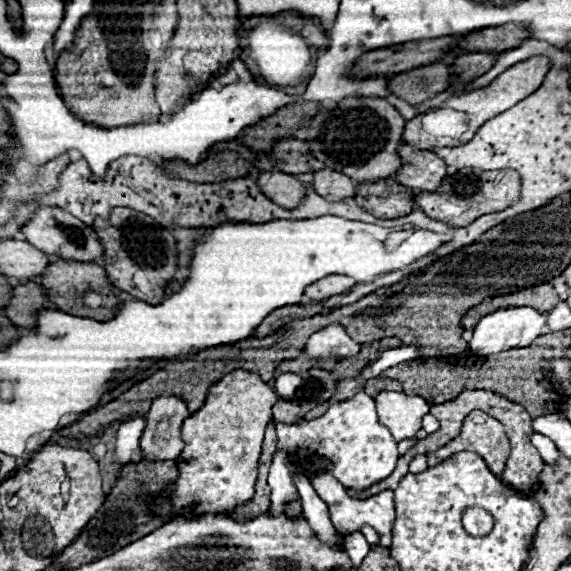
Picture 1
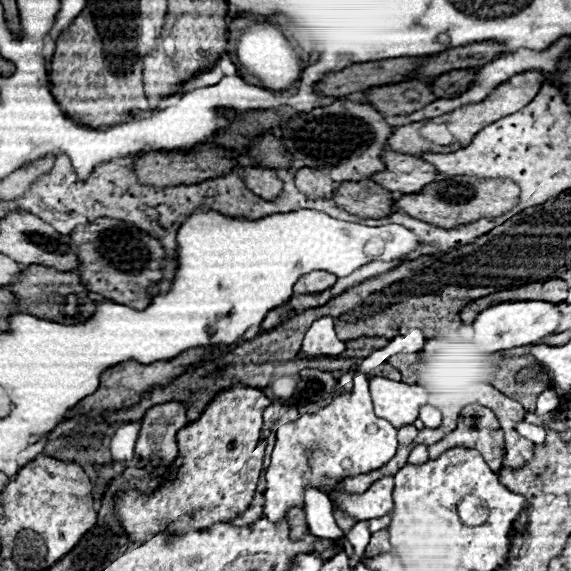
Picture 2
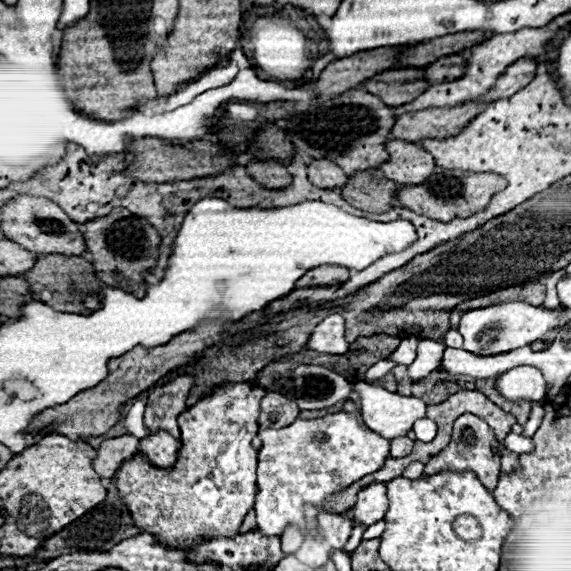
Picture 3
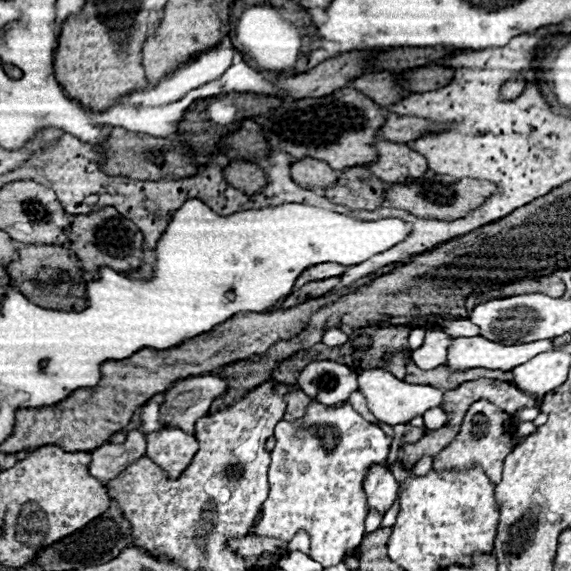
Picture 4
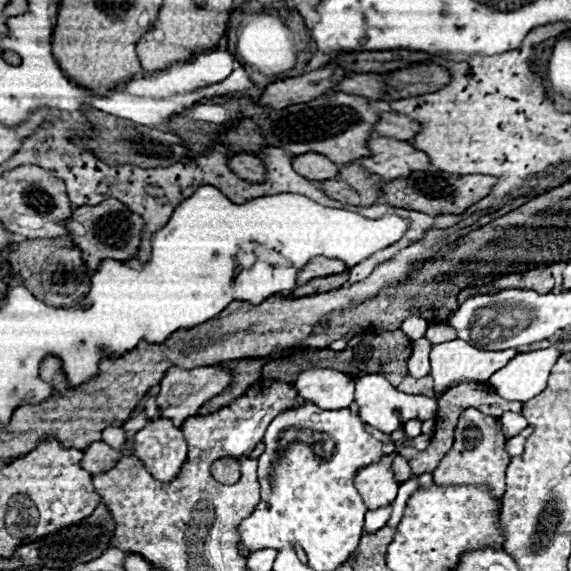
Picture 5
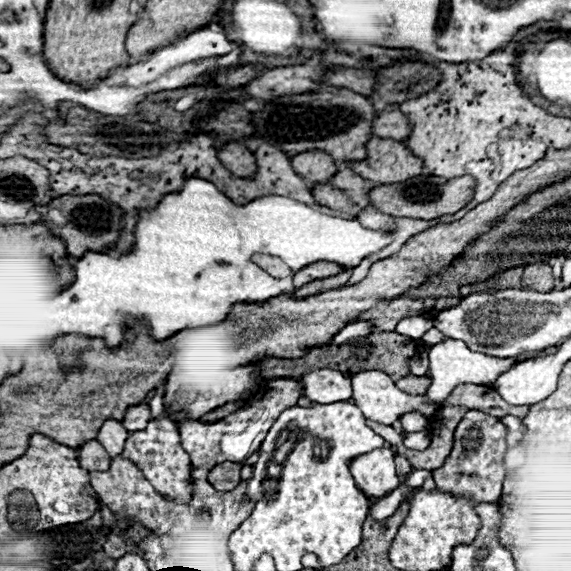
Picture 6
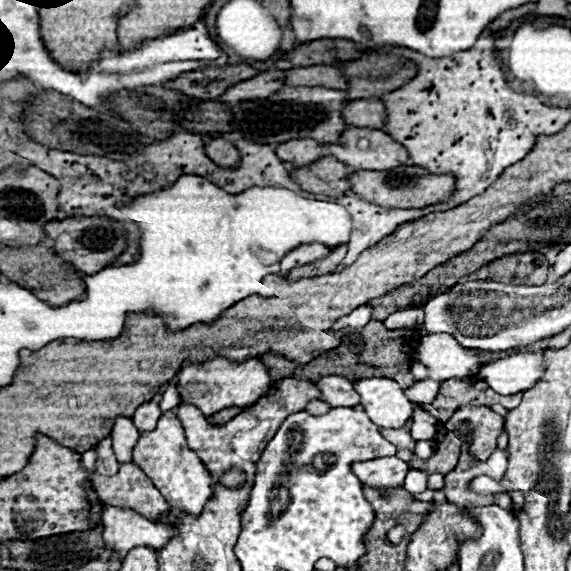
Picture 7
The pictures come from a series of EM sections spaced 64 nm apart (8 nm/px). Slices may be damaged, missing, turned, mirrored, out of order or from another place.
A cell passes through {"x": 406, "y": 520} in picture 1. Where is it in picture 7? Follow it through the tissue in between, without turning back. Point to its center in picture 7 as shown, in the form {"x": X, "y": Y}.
{"x": 435, "y": 547}

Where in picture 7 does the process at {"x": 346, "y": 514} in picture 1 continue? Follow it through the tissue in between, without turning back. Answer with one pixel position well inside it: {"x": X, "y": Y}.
{"x": 386, "y": 473}

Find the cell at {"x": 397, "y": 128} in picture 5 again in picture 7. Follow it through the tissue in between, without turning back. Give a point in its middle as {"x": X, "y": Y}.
{"x": 361, "y": 112}

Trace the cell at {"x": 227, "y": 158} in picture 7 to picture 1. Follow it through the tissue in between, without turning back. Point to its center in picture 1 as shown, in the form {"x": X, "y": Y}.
{"x": 284, "y": 189}

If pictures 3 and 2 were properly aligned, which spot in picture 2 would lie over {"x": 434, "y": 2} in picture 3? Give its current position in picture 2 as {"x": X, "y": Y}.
{"x": 428, "y": 20}

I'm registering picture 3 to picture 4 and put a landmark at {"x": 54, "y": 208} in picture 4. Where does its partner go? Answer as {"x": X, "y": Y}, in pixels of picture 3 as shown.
{"x": 56, "y": 215}

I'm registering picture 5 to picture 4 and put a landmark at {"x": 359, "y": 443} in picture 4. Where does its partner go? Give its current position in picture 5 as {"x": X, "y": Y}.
{"x": 356, "y": 452}

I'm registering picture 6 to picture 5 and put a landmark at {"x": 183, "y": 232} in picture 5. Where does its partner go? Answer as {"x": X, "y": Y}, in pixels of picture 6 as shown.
{"x": 178, "y": 232}

